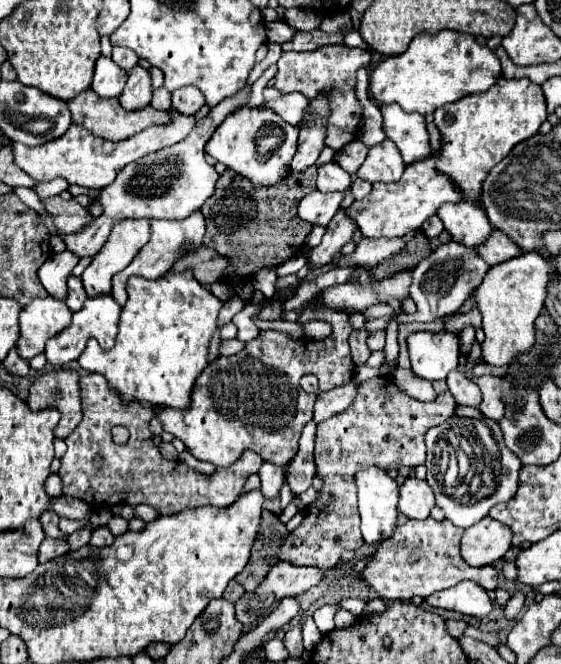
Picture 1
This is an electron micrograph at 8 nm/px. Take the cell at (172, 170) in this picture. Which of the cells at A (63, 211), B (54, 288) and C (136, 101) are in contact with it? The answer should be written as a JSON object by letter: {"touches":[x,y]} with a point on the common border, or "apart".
{"A":{"touches":[58,228]},"B":{"touches":[73,253]},"C":"apart"}

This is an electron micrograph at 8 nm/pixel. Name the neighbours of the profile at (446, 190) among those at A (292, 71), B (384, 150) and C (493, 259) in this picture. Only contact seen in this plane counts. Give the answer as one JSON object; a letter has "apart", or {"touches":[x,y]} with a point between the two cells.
{"A":"apart","B":{"touches":[393,181]},"C":"apart"}

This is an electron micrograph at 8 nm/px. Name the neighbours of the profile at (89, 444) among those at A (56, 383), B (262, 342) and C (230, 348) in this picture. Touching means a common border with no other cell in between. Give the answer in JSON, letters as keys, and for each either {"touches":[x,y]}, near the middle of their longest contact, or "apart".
{"A":{"touches":[80,409]},"B":{"touches":[240,457]},"C":"apart"}

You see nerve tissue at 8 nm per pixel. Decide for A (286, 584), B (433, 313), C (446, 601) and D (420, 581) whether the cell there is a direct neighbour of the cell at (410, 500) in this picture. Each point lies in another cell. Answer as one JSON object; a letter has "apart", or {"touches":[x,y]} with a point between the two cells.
{"A":"apart","B":"apart","C":"apart","D":{"touches":[417,519]}}

